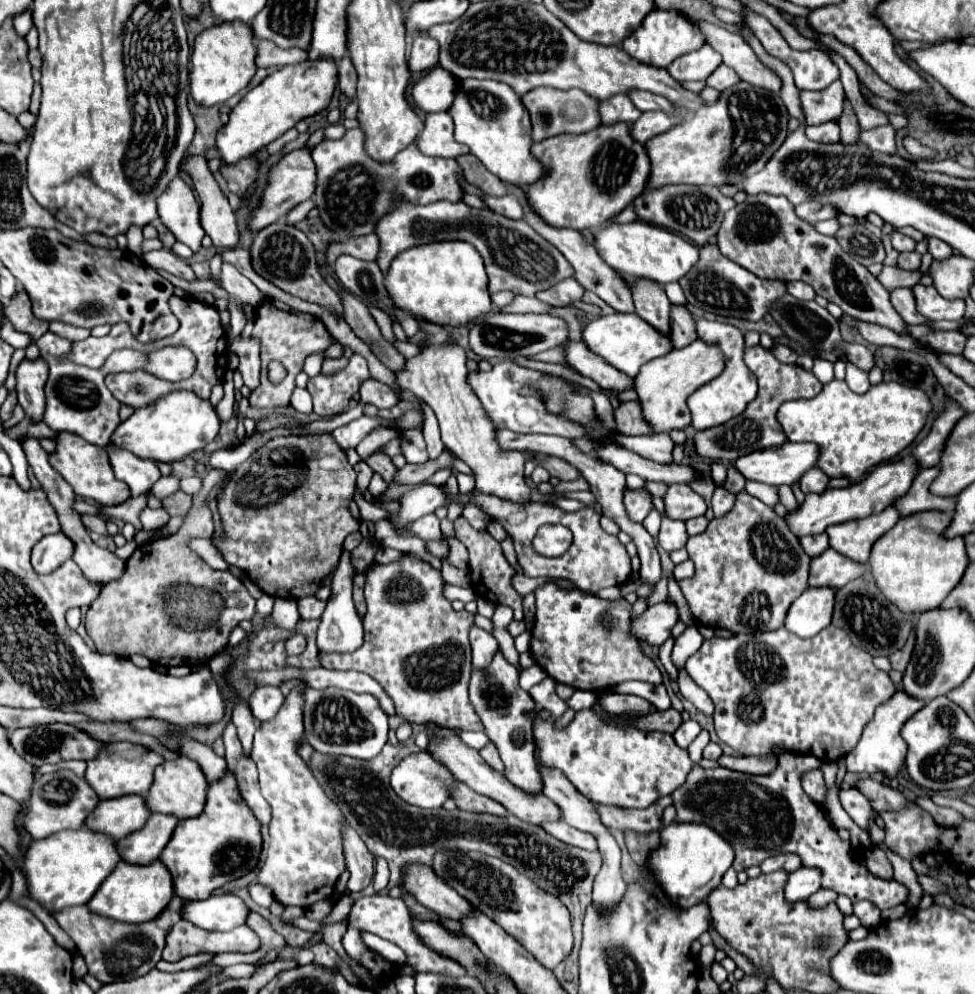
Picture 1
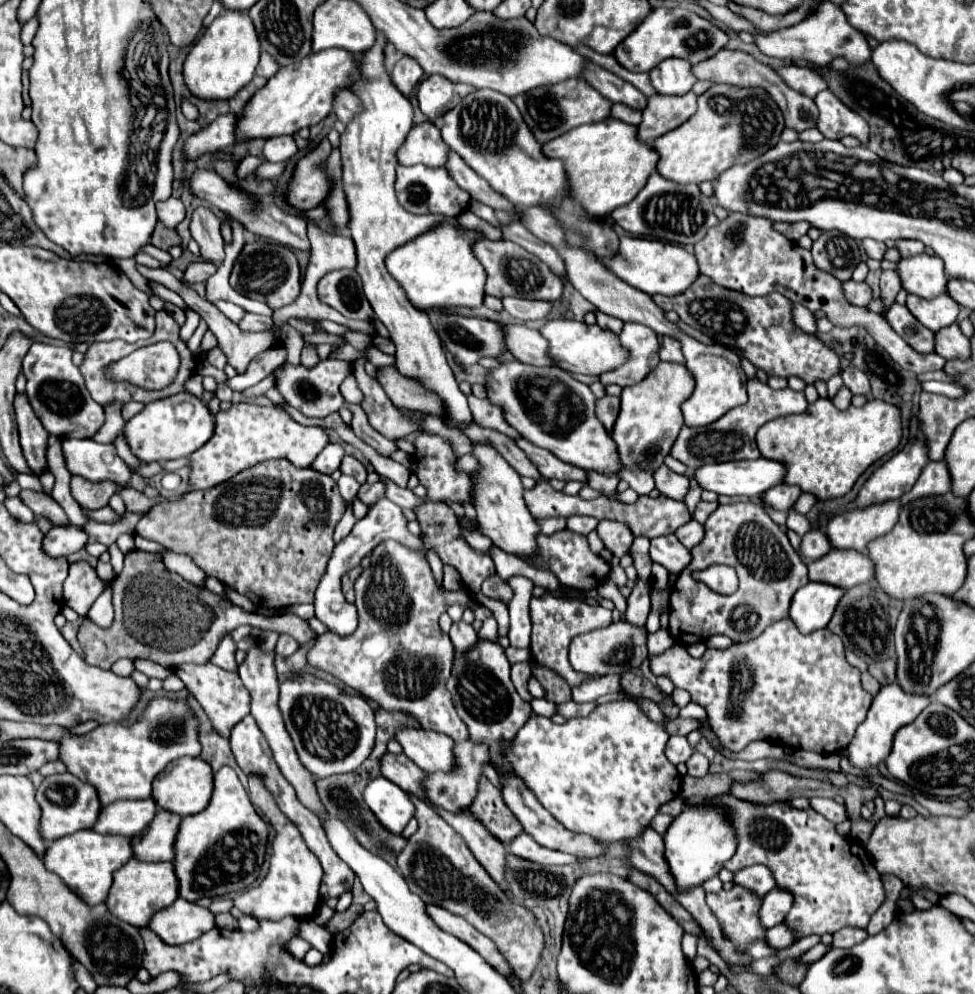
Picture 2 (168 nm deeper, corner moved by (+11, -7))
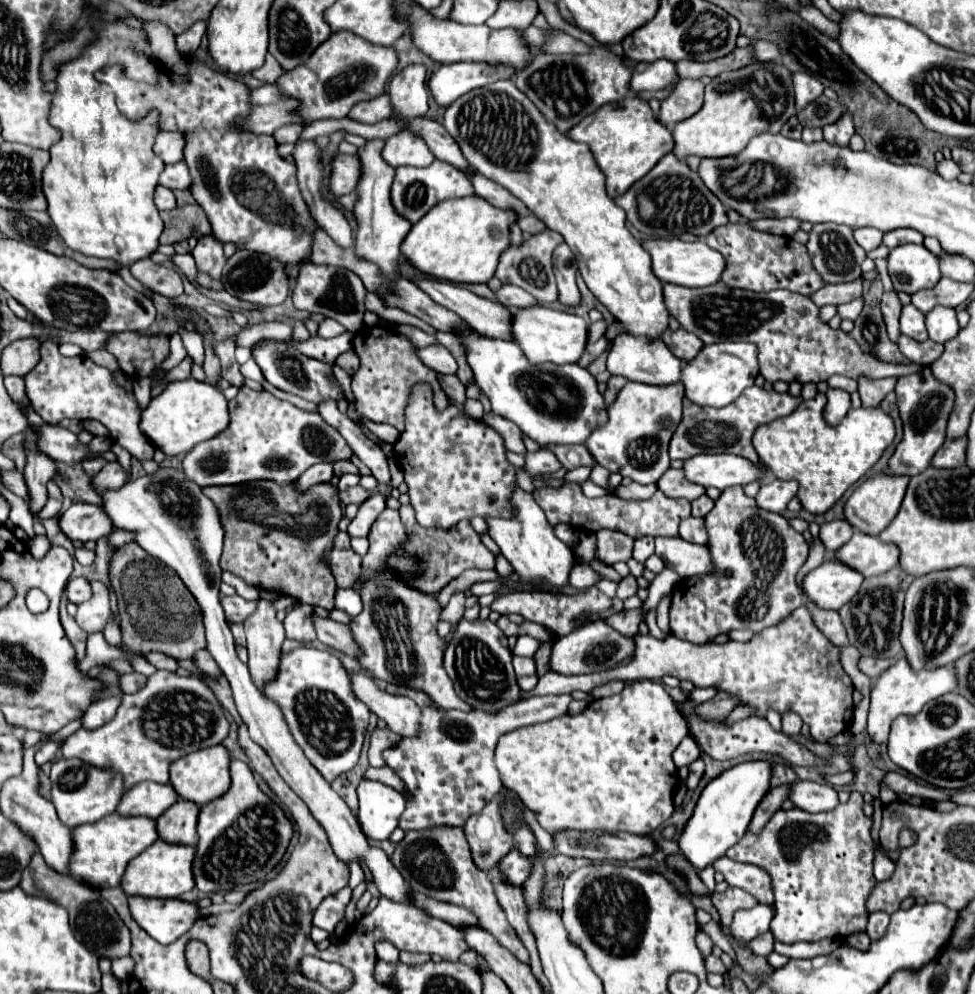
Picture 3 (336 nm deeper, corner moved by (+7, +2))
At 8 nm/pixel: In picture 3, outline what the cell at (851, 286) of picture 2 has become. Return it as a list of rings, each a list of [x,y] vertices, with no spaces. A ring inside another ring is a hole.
[[[854,280],[854,282],[848,282],[848,284],[830,284],[830,286],[824,286],[822,290],[814,292],[810,296],[810,300],[822,308],[826,304],[846,304],[846,302],[852,302],[856,298],[862,296],[862,280]]]

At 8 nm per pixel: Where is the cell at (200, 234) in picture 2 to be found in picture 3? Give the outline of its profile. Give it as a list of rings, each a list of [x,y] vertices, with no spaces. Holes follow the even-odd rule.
[[[204,236],[202,240],[198,240],[196,248],[190,254],[196,260],[198,272],[208,274],[210,278],[220,278],[226,258],[222,254],[222,244],[218,244],[212,236]]]

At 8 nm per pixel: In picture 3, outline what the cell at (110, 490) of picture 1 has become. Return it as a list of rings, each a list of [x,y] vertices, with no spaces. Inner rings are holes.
[[[114,460],[114,462],[108,462],[94,478],[92,478],[92,486],[94,490],[98,492],[104,492],[104,490],[116,490],[116,488],[122,488],[128,480],[128,472]]]

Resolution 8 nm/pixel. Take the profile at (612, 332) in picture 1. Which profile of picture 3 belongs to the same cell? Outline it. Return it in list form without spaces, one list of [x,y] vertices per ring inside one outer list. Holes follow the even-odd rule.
[[[536,304],[534,308],[528,306],[512,314],[512,334],[514,334],[514,342],[522,348],[522,352],[530,362],[568,364],[568,362],[578,362],[578,358],[582,356],[588,332],[580,316]]]

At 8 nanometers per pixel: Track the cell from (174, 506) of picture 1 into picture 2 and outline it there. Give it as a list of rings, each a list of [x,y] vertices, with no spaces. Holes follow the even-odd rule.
[[[268,459],[268,463],[248,467],[218,487],[190,491],[180,501],[160,501],[152,505],[138,521],[136,535],[158,541],[172,551],[186,551],[206,575],[246,595],[258,609],[280,609],[314,601],[314,591],[334,551],[334,527],[344,511],[346,503],[342,503],[338,485],[330,475],[322,475],[310,467],[294,467],[288,459]]]

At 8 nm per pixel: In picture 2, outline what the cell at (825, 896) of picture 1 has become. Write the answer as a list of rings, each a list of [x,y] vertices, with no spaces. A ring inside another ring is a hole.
[[[780,923],[766,931],[766,941],[776,949],[786,949],[792,943],[796,943],[798,937],[794,937],[794,931],[790,931],[788,927],[782,927],[782,923]]]

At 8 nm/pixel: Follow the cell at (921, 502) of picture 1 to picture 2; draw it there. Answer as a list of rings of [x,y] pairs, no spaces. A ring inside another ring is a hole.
[[[944,461],[928,463],[922,469],[914,487],[906,495],[902,495],[900,503],[906,505],[906,503],[912,503],[914,499],[922,499],[930,495],[946,495],[946,491],[950,491],[950,475],[948,475],[946,463]]]

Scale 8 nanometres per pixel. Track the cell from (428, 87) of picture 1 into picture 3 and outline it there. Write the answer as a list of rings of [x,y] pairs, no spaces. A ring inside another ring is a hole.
[[[486,62],[442,64],[430,78],[428,86],[440,106],[450,106],[462,94],[490,84],[490,80],[512,78],[510,66],[490,66]]]

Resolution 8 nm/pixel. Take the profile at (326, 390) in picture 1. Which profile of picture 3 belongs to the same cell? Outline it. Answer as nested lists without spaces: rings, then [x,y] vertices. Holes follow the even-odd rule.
[[[260,340],[252,346],[252,356],[256,360],[256,364],[260,366],[264,378],[278,386],[280,390],[286,390],[286,392],[292,392],[304,400],[310,400],[310,402],[322,402],[326,398],[332,398],[332,400],[340,400],[342,398],[342,392],[330,384],[328,380],[328,374],[332,372],[332,366],[326,364],[326,362],[320,362],[320,360],[314,360],[314,358],[308,358],[304,354],[300,354],[296,348],[292,348],[288,342],[284,340]]]

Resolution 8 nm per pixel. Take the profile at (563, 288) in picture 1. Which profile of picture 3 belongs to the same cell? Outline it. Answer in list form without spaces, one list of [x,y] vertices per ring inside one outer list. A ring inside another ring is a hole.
[[[502,284],[502,288],[496,290],[496,300],[506,308],[528,308],[536,304],[536,300],[528,292],[512,284]]]

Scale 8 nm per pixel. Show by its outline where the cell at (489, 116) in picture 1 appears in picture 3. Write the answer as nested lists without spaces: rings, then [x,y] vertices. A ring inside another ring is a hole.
[[[512,80],[492,82],[454,100],[446,108],[442,124],[456,140],[464,158],[474,170],[522,200],[530,214],[542,220],[546,228],[562,234],[564,242],[576,256],[578,270],[586,286],[610,310],[610,314],[624,324],[624,332],[630,332],[630,336],[646,336],[648,340],[662,338],[670,324],[662,298],[662,282],[652,272],[650,254],[626,228],[624,210],[608,196],[604,188],[604,174],[586,144],[570,140],[566,134],[558,132],[552,122],[546,122],[546,118],[542,118],[542,112],[530,102],[530,98],[526,98],[526,94],[514,86]]]

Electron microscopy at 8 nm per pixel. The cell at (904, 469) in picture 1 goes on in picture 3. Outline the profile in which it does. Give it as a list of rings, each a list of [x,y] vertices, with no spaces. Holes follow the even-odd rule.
[[[924,366],[920,372],[898,378],[894,392],[904,424],[904,440],[898,444],[896,452],[890,458],[890,474],[916,476],[930,466],[932,456],[946,440],[946,422],[954,406],[954,392],[950,390],[950,386],[938,382],[928,366]]]

